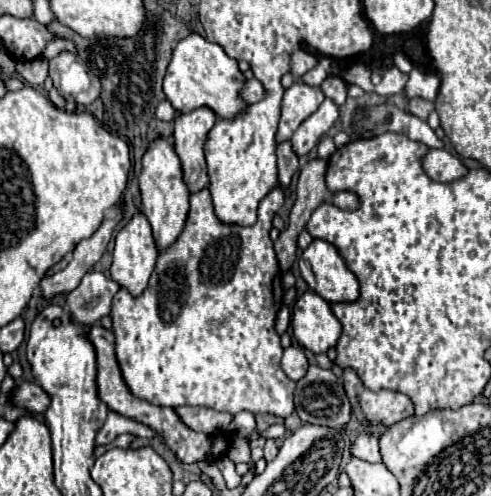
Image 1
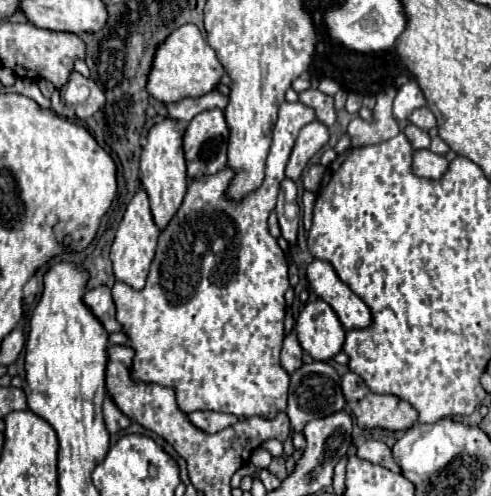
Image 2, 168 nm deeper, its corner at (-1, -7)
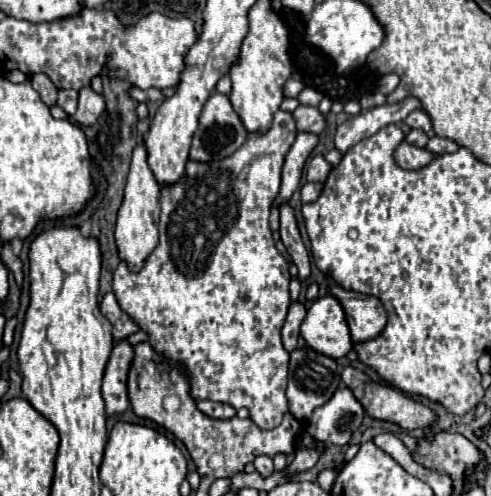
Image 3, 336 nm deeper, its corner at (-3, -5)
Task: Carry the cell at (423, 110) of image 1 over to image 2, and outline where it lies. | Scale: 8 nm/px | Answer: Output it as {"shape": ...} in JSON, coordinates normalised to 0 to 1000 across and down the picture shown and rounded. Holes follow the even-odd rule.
{"shape":[[[862,214],[862,218],[849,218],[849,222],[845,222],[845,226],[833,234],[833,246],[837,246],[837,250],[845,250],[849,258],[866,262],[866,266],[890,254],[890,242],[886,242],[882,226],[878,226],[870,214]]]}

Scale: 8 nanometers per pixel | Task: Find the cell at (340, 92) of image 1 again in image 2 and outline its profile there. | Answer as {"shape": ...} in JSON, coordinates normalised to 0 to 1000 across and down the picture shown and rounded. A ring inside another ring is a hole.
{"shape":[[[621,181],[609,190],[609,206],[617,206],[621,214],[637,218],[642,226],[642,242],[662,250],[662,254],[678,254],[682,242],[686,242],[686,230],[682,230],[682,218],[678,218],[678,198],[650,185],[650,181]]]}

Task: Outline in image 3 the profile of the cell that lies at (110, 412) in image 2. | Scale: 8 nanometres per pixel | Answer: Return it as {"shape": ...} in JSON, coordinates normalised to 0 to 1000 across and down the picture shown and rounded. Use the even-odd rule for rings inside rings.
{"shape":[[[255,685],[242,690],[222,722],[210,762],[210,806],[218,819],[218,839],[242,839],[263,823],[259,802],[259,746],[271,726],[271,698]]]}

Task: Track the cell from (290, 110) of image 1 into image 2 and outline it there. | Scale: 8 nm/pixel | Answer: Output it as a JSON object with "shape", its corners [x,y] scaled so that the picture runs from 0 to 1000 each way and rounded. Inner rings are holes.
{"shape":[[[613,206],[568,214],[556,290],[540,327],[540,363],[519,387],[491,403],[470,403],[458,391],[479,355],[479,343],[466,335],[442,351],[385,363],[369,419],[324,472],[320,508],[291,585],[271,585],[251,569],[234,569],[230,577],[238,645],[275,706],[271,766],[356,782],[360,815],[377,835],[397,827],[442,827],[499,843],[552,843],[585,819],[589,754],[568,730],[568,710],[580,677],[576,593],[589,581],[589,556],[585,524],[564,484],[548,472],[544,440],[560,419],[568,371],[580,359],[580,335],[597,298],[597,290],[580,290],[580,266],[601,282],[609,262],[637,242],[637,222]]]}

